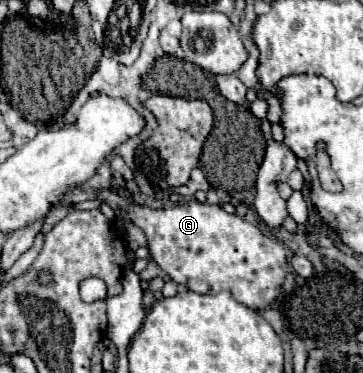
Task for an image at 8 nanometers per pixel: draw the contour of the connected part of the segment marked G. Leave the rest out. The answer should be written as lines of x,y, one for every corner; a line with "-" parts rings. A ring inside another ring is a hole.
98,191
98,201
122,211
124,217
146,233
150,257
174,283
182,283
194,293
210,295
226,289
238,303
258,311
278,301
288,271
286,249
256,223
250,223
236,213
226,213
220,205
198,203
194,199
166,209
150,209
132,203
114,191

